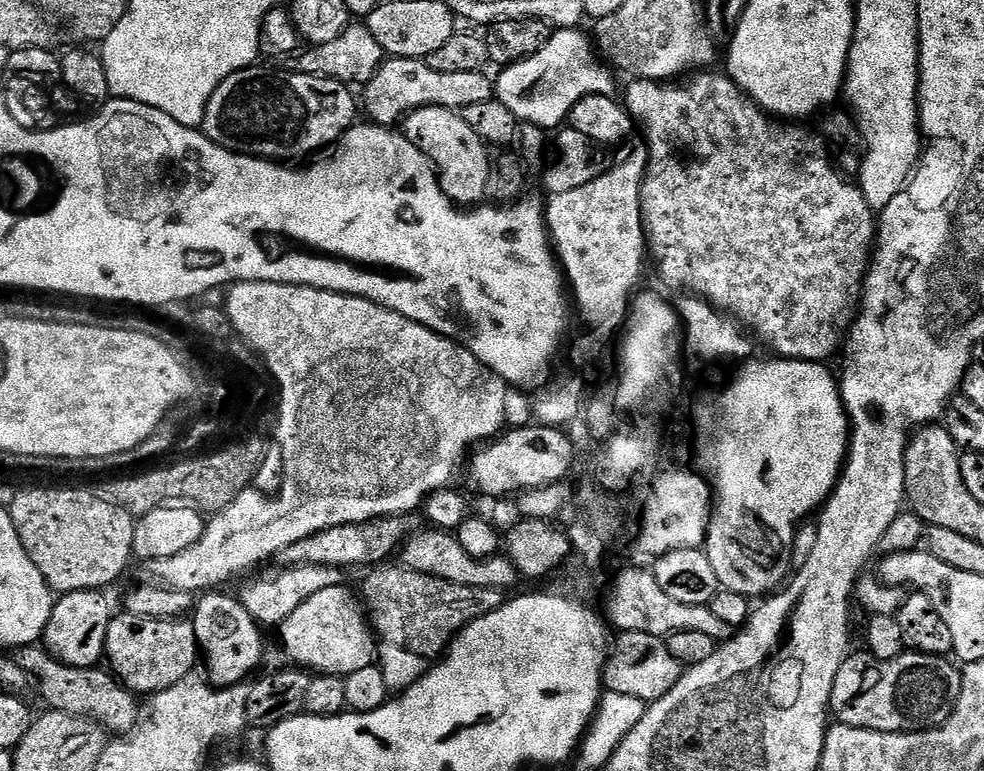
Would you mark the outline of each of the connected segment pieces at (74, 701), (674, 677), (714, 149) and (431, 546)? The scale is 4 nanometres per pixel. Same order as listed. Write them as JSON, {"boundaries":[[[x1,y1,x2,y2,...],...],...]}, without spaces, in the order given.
{"boundaries":[[[43,646,15,649,14,659,38,685,38,692,40,688,40,696,48,703,49,709,91,720,112,734,131,734,141,723,142,712,140,716,140,708,136,705,137,697,129,692,111,671,104,669,103,672,103,667,100,666,74,668,51,656]],[[620,632,611,641,610,655,604,666,604,688,614,694,630,694,645,702,660,700,680,681,682,666,674,654,670,654,667,643,659,636,641,632]],[[727,74,721,76,700,76,697,80,692,80,689,84,678,84,680,82,657,82,654,80,638,80,633,79,628,89,622,95,623,103,628,109,628,113,632,115,633,121,644,131,643,143,648,150,648,170,644,177,644,186,640,195,640,205,644,210,644,231,646,233,646,248,650,253,650,260,656,263,656,268,660,271,660,276,672,288,685,288,685,293,698,296,701,300,708,301,714,308,721,313,727,314,734,320,740,321,741,325,747,326,757,337,761,336,770,347,773,348,777,357,785,360,815,360,817,362,828,362,828,359,835,354,836,351,841,351,842,345,845,343,846,337,851,333,856,317,860,311,862,297,864,295,864,282,868,279,868,270,870,261,874,255,874,245,878,235,878,220,874,215,874,209,866,202,866,198,862,194,862,190,851,179,845,178,838,171,835,163,824,153,825,141,819,135,815,136,812,132,807,132,806,129,800,128,796,122,781,122,779,119,770,118,769,113,765,112,756,101,750,99,745,92,736,85,732,77]],[[417,531,403,545,398,560,409,572,433,575,434,578,445,579,446,582,458,583,460,586,468,587,508,590,508,588,514,587,516,583,521,583,520,571,516,569,514,562,509,560,507,555,501,554,491,556,486,560,475,560,470,558,470,554,466,554,466,550,462,550,462,542,458,542,451,531,430,531,432,532,418,533,419,531]]]}

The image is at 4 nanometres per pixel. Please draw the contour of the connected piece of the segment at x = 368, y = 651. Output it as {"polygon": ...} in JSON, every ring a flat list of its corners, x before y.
{"polygon":[[341,586,314,594,314,598,302,602,302,606,294,610,294,614,287,622,279,625,278,632,280,632,281,642,284,643,284,652,296,663,293,665,304,670,311,670,316,674,346,677,354,674,354,670,362,670,370,666,377,659,378,640,366,615,366,609,363,603,357,597,355,600,346,589,347,587]]}

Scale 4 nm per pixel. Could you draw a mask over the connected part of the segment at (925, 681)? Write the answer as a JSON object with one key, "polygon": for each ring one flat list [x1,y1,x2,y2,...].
{"polygon":[[911,650,889,660,849,654,838,670,838,678,834,678,828,706,838,724,879,732,925,732,927,728,940,728,950,718,962,690,960,673,961,669,951,659]]}

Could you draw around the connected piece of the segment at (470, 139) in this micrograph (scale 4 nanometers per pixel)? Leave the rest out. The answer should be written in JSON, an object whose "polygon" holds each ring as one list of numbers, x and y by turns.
{"polygon":[[438,107,419,108,404,118,402,131,432,161,432,167,440,181,440,189,453,204,476,206,485,199,493,157,488,156,489,145,478,138,478,134,474,134,470,126,466,126,459,111]]}

